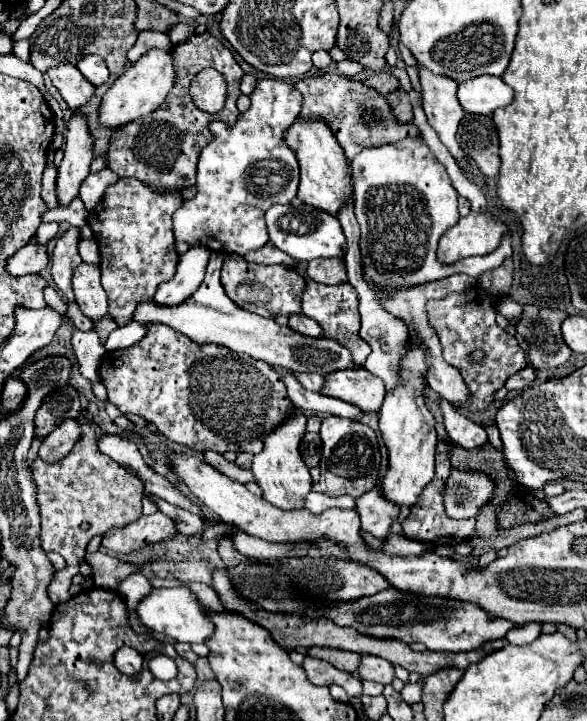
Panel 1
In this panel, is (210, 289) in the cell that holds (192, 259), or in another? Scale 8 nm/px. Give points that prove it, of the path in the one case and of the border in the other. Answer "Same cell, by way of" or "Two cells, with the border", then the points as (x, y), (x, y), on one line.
Two cells, with the border (152, 300), (154, 303), (165, 308), (174, 308), (188, 301), (200, 288), (201, 282), (204, 280), (211, 251)

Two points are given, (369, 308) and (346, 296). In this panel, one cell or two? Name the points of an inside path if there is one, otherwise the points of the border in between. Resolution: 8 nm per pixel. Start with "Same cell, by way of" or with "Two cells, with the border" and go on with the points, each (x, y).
Two cells, with the border (348, 283), (354, 287), (358, 296), (359, 314), (361, 317), (359, 334), (368, 345)

